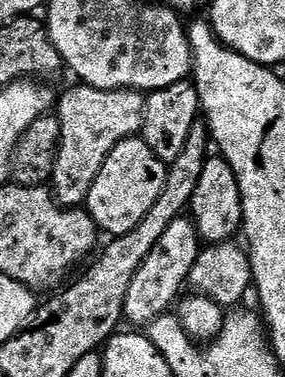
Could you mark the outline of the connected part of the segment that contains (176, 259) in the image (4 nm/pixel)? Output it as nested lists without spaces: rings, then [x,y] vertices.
[[[183,217],[172,221],[172,225],[168,225],[168,229],[162,234],[160,241],[156,241],[156,249],[152,249],[152,253],[148,253],[144,265],[140,265],[136,277],[132,277],[132,285],[128,289],[128,297],[124,301],[125,322],[142,329],[153,319],[167,314],[183,294],[192,273],[192,265],[196,265],[199,250],[198,229],[194,225],[193,218]]]

